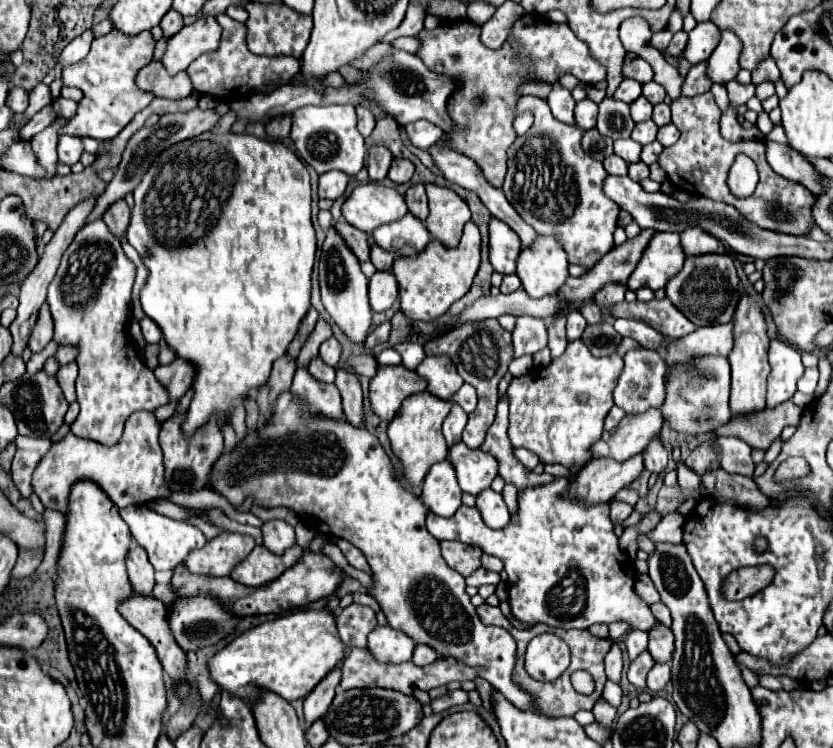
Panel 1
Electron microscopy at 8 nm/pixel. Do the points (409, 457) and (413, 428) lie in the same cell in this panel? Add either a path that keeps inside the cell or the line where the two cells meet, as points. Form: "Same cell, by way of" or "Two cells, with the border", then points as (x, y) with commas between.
Same cell, by way of (410, 438)

